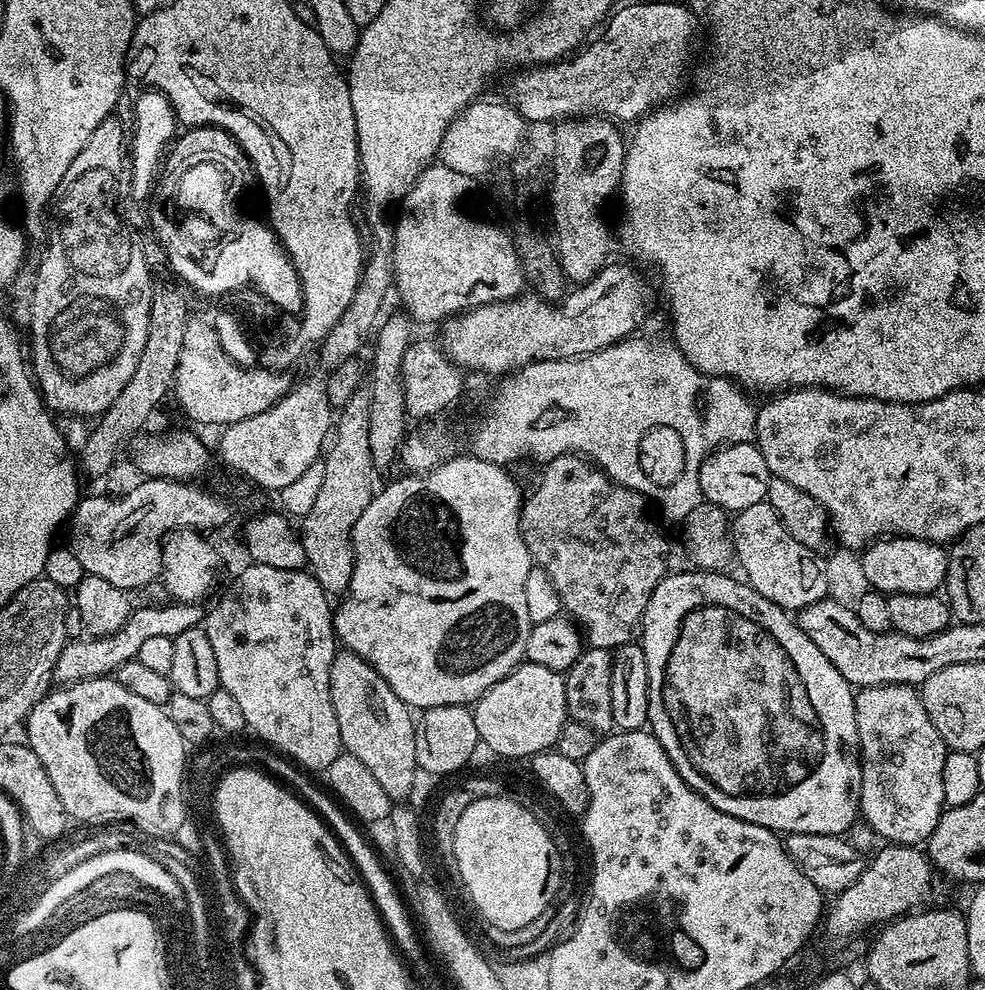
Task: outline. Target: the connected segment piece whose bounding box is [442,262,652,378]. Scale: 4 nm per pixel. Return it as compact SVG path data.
M609 262L593 280L569 291L563 301L557 304L545 300L543 296L521 294L513 300L483 304L468 312L459 313L443 321L444 353L462 370L469 373L485 372L488 376L500 378L539 360L575 360L577 356L600 352L606 346L629 339L648 312L648 299L652 292L648 289L643 274L639 272L641 269L636 268Z

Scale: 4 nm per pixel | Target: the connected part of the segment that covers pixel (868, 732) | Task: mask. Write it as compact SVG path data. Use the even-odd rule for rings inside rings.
M879 684L873 688L861 688L855 693L856 698L856 725L858 726L858 738L860 739L860 769L862 770L862 782L860 783L860 811L859 815L865 820L878 835L881 841L893 844L910 844L920 846L927 841L931 832L938 824L938 820L943 815L946 805L942 794L942 765L950 751L945 744L942 734L930 722L930 714L926 714L926 706L922 702L919 691L911 684Z

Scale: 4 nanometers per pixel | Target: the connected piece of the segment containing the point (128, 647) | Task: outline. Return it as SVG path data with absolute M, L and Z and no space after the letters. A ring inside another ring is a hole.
M199 603L148 604L145 608L133 607L131 618L114 634L94 636L84 640L69 639L64 649L56 656L56 664L52 667L51 679L57 685L77 684L83 680L98 680L111 677L123 664L136 659L138 649L149 638L166 638L182 634L182 630L197 627L203 621L206 612Z

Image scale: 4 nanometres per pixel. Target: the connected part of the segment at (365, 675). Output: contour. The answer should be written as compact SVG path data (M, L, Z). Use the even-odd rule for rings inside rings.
M337 651L334 662L330 666L330 698L334 702L334 718L338 718L338 734L343 751L370 769L370 774L382 785L382 790L394 802L404 802L416 784L418 769L416 766L416 720L407 704L390 690L386 678L378 674L374 666L354 652Z

